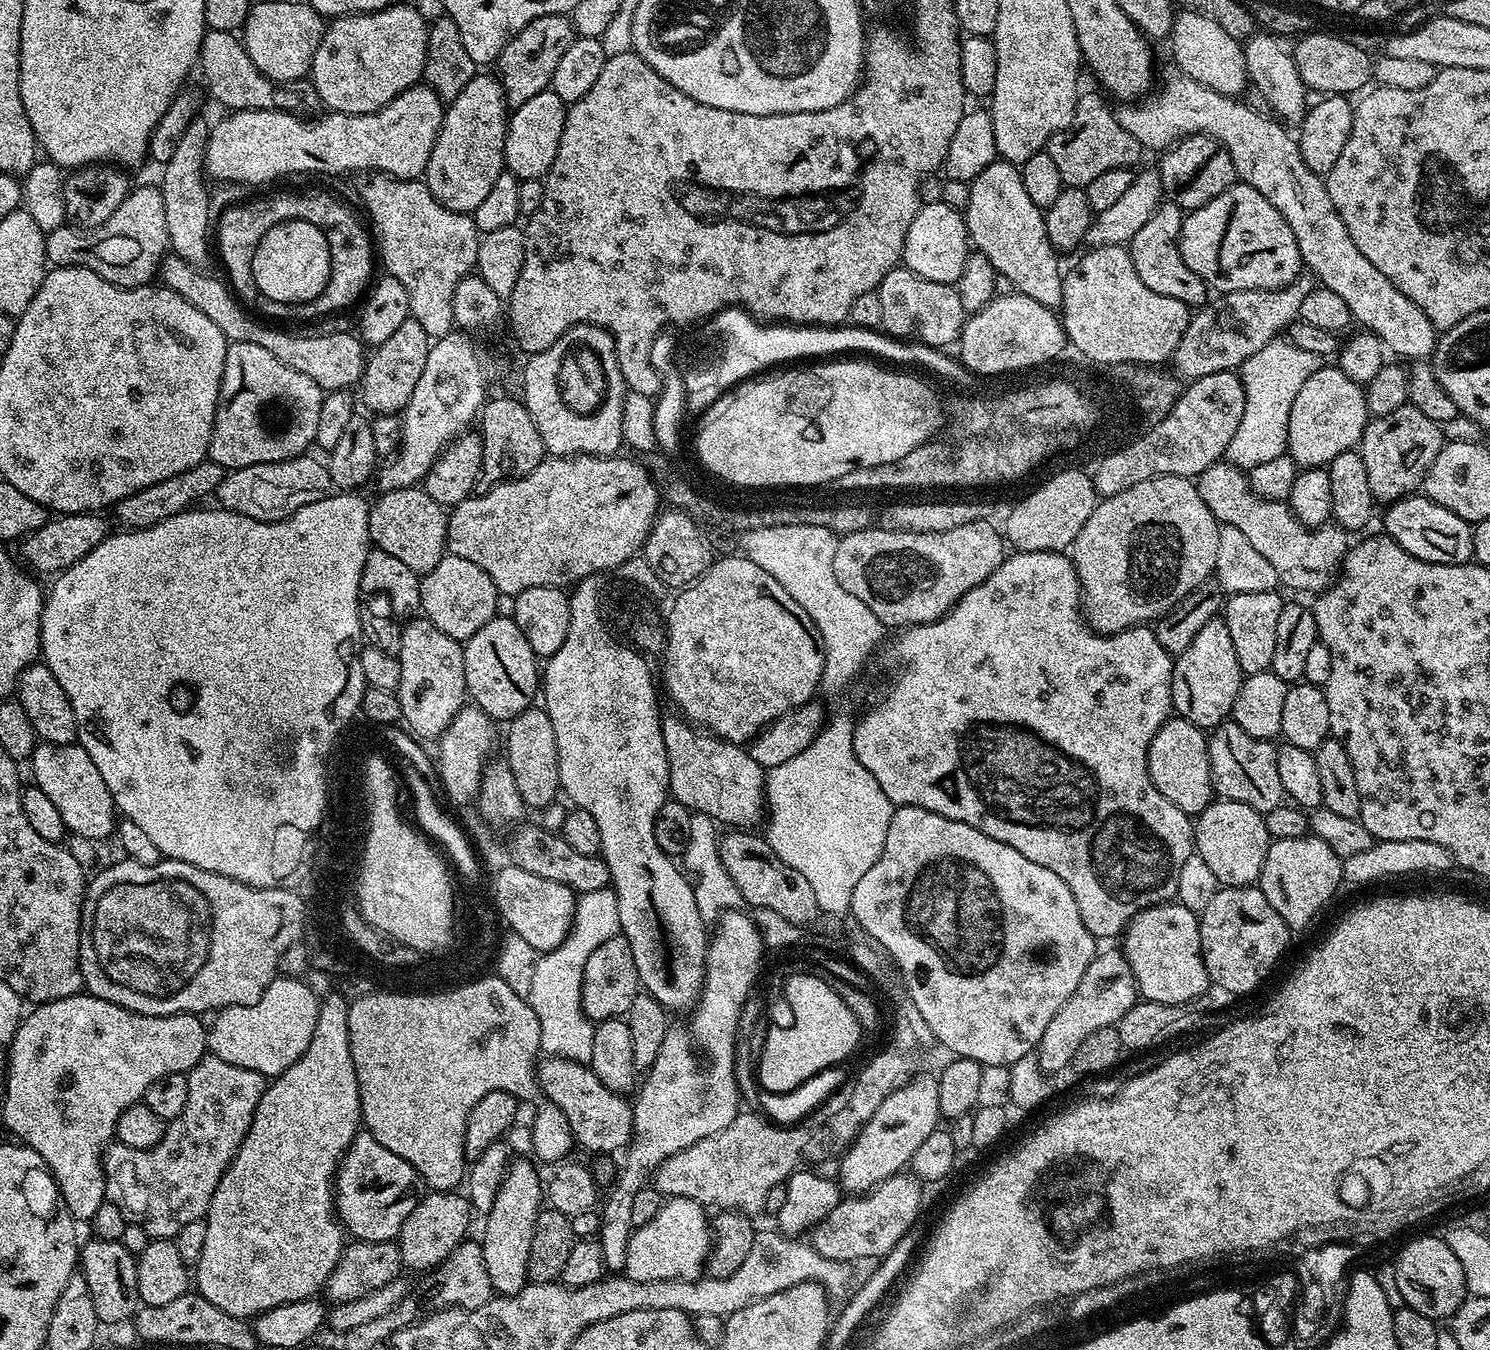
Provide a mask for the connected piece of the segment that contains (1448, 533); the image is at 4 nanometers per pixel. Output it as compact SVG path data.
M1423 494L1403 496L1393 504L1387 505L1383 511L1383 531L1416 558L1435 564L1466 564L1473 559L1473 525L1467 520L1458 518L1458 514L1438 506L1427 496Z

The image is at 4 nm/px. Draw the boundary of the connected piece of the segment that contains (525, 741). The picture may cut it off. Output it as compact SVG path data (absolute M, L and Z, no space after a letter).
M533 706L514 719L507 721L508 753L506 759L518 782L518 794L522 794L529 809L543 810L558 800L560 787L560 767L558 766L558 742L554 738L554 722L543 707Z

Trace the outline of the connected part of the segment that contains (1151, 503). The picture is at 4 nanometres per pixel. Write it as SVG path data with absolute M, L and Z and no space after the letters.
M1159 476L1122 494L1105 496L1086 518L1086 526L1078 530L1078 538L1070 549L1070 559L1080 579L1082 612L1089 628L1113 636L1127 628L1151 625L1164 616L1179 600L1199 584L1209 583L1216 570L1218 530L1220 524L1202 502L1195 483L1186 476Z

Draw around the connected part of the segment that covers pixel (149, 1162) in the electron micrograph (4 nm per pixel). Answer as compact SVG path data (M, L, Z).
M205 1054L186 1075L190 1086L186 1110L182 1110L178 1118L165 1123L158 1146L134 1150L125 1144L113 1142L102 1152L106 1200L121 1211L127 1223L142 1226L148 1237L157 1240L171 1240L176 1237L178 1230L182 1230L182 1226L207 1217L214 1190L218 1190L222 1174L226 1174L230 1162L238 1154L266 1087L266 1078L262 1073L222 1062L222 1058L211 1054Z

